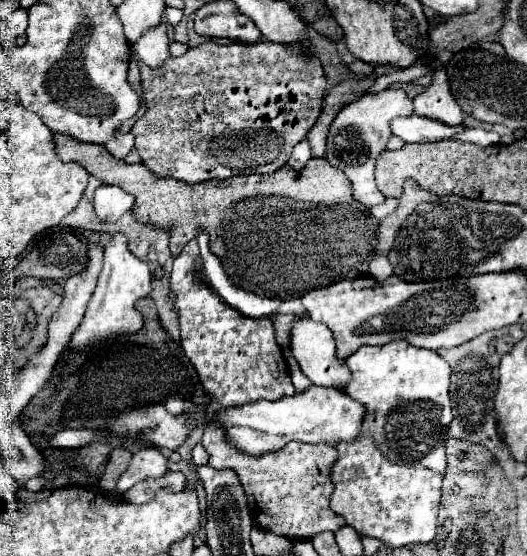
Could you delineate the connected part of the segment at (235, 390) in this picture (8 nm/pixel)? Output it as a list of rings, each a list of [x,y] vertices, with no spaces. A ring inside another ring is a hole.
[[[188,242],[182,250],[182,254],[174,260],[172,268],[172,294],[174,304],[180,314],[180,346],[188,360],[194,364],[202,386],[210,392],[212,400],[216,400],[220,406],[240,404],[240,402],[254,402],[254,398],[270,398],[278,400],[290,394],[296,394],[296,388],[292,386],[292,380],[288,376],[288,368],[284,362],[284,356],[280,352],[280,346],[274,338],[274,324],[270,318],[248,318],[242,312],[228,306],[200,276],[196,270],[200,260],[200,252],[196,242]]]

